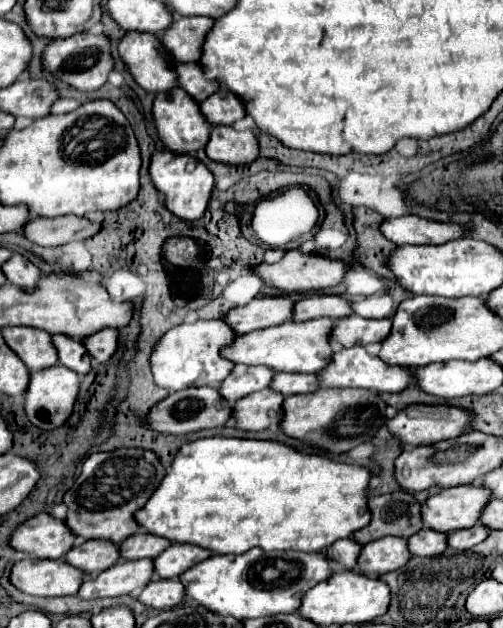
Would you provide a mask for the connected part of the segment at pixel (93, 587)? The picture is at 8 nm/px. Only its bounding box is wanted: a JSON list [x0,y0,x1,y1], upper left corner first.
[78,560,154,600]

